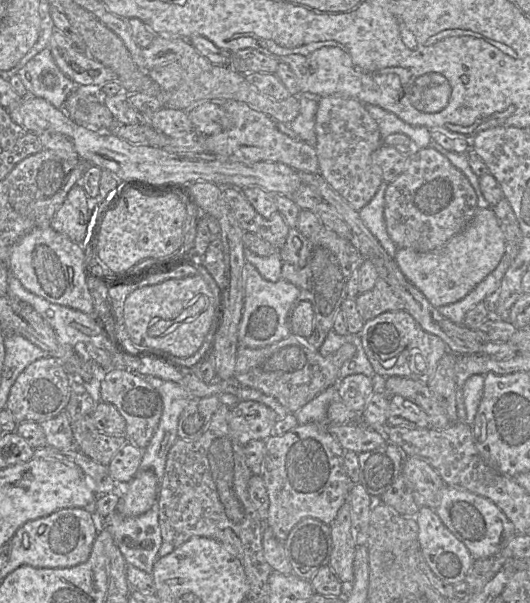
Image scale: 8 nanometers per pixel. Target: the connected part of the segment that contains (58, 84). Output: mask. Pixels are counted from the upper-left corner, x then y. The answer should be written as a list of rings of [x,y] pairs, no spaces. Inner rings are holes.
[[[49,48],[32,57],[16,76],[35,97],[63,109],[67,96],[80,84],[73,82],[57,66]]]

